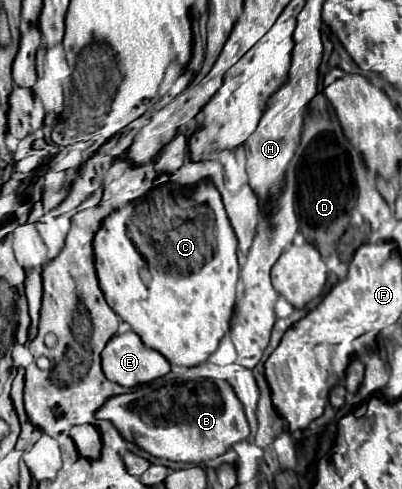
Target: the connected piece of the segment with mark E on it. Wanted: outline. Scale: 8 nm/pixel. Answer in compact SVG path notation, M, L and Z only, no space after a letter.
M129 330L115 334L101 352L103 374L125 388L151 382L169 372L169 362L155 350L147 348L141 338Z

